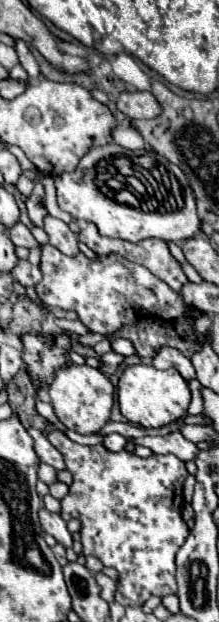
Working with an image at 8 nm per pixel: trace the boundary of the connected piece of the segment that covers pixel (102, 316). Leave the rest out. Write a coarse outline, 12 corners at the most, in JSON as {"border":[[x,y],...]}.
{"border":[[45,244],[45,304],[139,356],[199,348],[179,292],[117,254]]}

